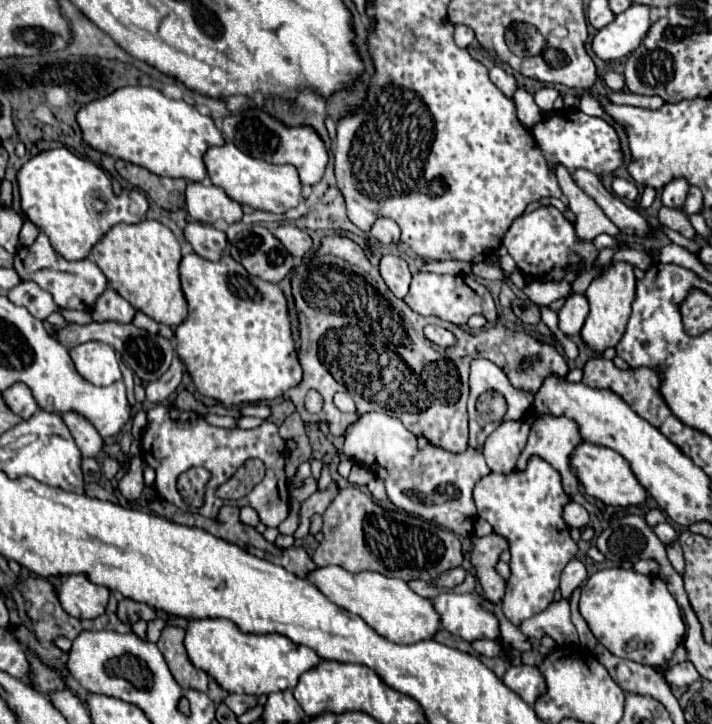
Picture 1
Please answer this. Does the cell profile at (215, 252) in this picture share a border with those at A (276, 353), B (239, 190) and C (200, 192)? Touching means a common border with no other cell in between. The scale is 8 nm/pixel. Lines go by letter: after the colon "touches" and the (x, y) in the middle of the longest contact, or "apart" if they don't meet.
A: touches (207, 258)
B: apart
C: touches (203, 222)

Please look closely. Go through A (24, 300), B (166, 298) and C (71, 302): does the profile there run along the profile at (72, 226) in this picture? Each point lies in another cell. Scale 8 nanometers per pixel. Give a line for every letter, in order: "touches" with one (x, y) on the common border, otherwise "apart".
A: apart
B: touches (110, 228)
C: touches (57, 252)

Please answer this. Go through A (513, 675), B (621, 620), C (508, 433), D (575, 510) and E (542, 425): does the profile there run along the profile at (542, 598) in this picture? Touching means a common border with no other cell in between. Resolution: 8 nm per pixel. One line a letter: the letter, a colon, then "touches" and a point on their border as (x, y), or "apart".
A: apart
B: apart
C: touches (503, 473)
D: touches (562, 515)
E: touches (552, 468)

